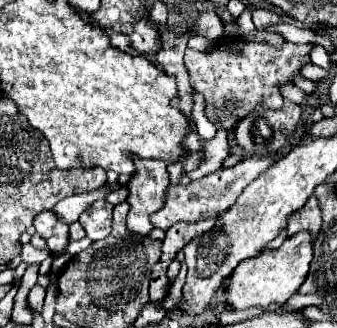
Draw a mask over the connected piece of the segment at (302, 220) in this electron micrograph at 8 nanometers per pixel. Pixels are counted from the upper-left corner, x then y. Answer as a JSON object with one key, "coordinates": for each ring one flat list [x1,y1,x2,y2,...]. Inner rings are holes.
{"coordinates":[[311,197,301,211,289,217,287,235,295,235,299,231,307,231,311,233,311,237,315,237,321,231,321,207,317,197]]}

